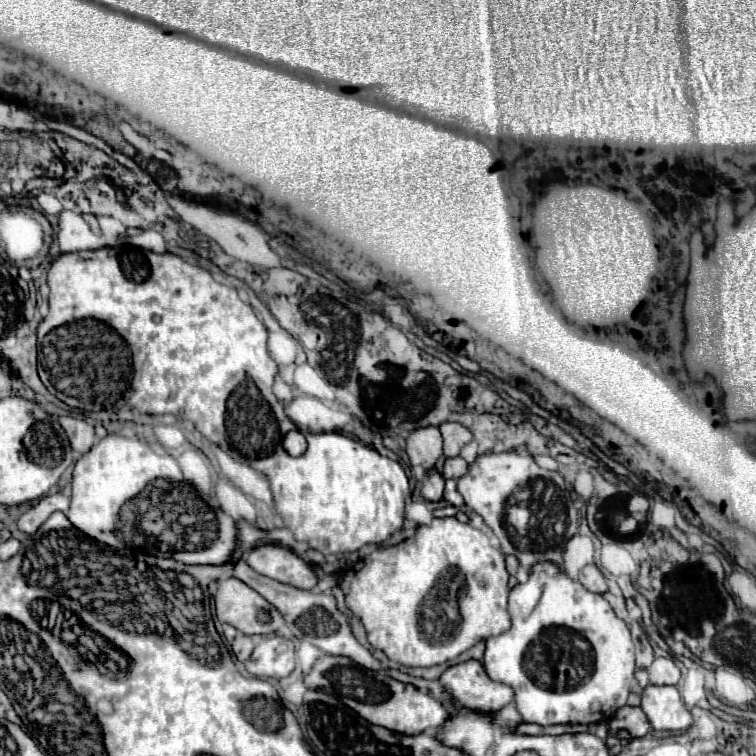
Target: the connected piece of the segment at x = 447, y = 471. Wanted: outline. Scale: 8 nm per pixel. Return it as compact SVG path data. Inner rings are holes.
M451 457L445 461L443 477L445 479L459 479L469 471L469 463L463 457Z

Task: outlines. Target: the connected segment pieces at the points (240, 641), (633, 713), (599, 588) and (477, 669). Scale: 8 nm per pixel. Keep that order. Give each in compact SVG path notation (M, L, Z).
M237 633L235 641L233 641L233 653L239 661L247 661L251 651L255 649L255 639L249 637L249 635L243 635L243 633Z
M621 707L609 721L611 731L627 731L631 737L643 737L651 731L651 725L641 707Z
M587 565L581 569L579 573L579 581L583 583L583 587L587 587L591 593L605 593L607 591L607 581L603 577L603 573L599 571L597 565Z
M475 659L449 667L439 681L443 689L467 709L499 711L513 701L513 689L505 683L491 681L483 665Z

